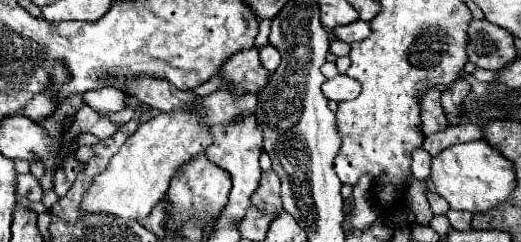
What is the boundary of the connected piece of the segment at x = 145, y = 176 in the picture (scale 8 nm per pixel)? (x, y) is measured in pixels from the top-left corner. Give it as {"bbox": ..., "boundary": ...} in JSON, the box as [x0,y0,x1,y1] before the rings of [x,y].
{"bbox":[80,109,212,221],"boundary":[[[198,109],[158,113],[150,117],[148,121],[140,123],[138,131],[118,149],[108,167],[92,179],[92,185],[80,203],[80,211],[116,215],[126,221],[142,221],[148,217],[152,207],[162,201],[176,173],[210,143],[212,137],[208,127],[202,125]]]}

